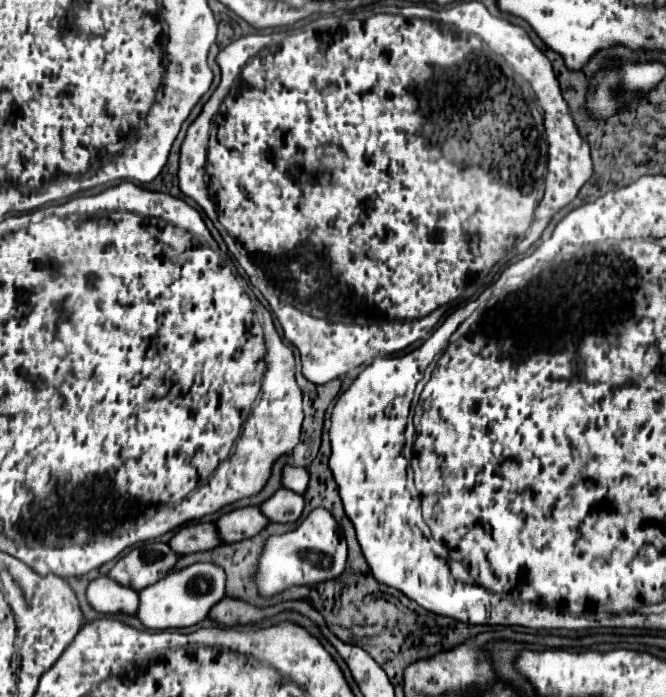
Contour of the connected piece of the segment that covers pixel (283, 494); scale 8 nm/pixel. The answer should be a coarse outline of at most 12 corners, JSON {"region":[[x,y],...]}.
{"region":[[277,490],[261,512],[271,522],[297,522],[305,498]]}

